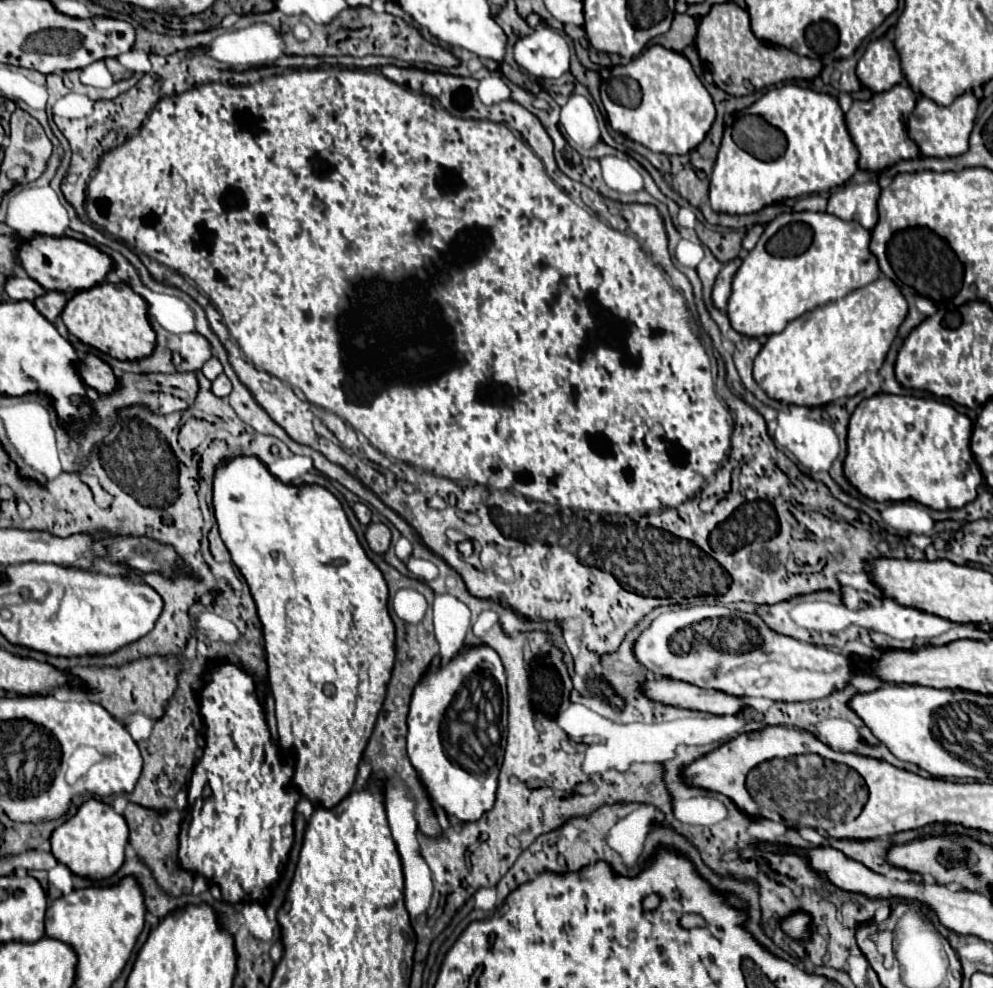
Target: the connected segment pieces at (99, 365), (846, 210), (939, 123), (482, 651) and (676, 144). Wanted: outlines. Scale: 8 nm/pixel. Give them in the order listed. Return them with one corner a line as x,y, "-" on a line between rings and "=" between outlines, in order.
87,354
83,360
77,362
77,374
89,388
97,390
99,394
113,392
113,388
117,386
117,378
111,366
93,354
=
875,180
863,184
845,184
829,196
827,212
841,220
855,220
871,230
877,224
877,200
881,188
=
971,92
961,94
949,106
937,106
929,98
921,98
907,120
909,138
919,146
923,156
953,158
967,152
967,140
973,130
977,114
977,98
=
465,646
447,664
439,664
435,670
427,668
413,690
407,726
407,754
429,798
459,822
475,822
489,812
495,804
497,776
507,744
507,688
499,654
489,646
=
649,46
641,56
633,58
625,66
615,66
611,72
613,76
631,76
643,90
641,104
637,108
625,108
611,102
607,84
602,84
601,100
607,110
607,120
615,132
663,154
687,154
703,142
715,120
715,106
707,88
701,84
683,54
663,46

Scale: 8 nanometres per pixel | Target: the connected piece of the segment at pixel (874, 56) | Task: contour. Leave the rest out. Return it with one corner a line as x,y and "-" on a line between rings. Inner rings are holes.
883,36
869,42
865,54
857,64
857,78
875,94
889,90
903,80
901,62
891,40

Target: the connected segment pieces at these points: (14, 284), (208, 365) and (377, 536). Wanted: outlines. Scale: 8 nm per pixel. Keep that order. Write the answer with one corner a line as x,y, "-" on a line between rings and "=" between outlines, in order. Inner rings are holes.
9,276
5,280
5,294
9,294
11,300
33,300
45,292
33,278
27,276
=
213,356
213,358
209,358
205,364
203,364
203,368
201,368
201,372
203,372
203,376
205,378
209,378
209,380
215,380
221,372
223,372
223,366
221,366
221,362
=
371,522
365,532
367,544
375,554
385,554
391,542
391,532
383,522

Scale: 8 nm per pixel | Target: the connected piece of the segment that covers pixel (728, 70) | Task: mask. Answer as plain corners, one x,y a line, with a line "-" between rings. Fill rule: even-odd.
735,2
715,4
711,12
701,18
695,48
701,60
711,68
715,84
731,96
747,96
781,80
811,80
819,76
823,68
819,60
799,56
783,46
773,48
757,40
751,32
747,10
739,8

